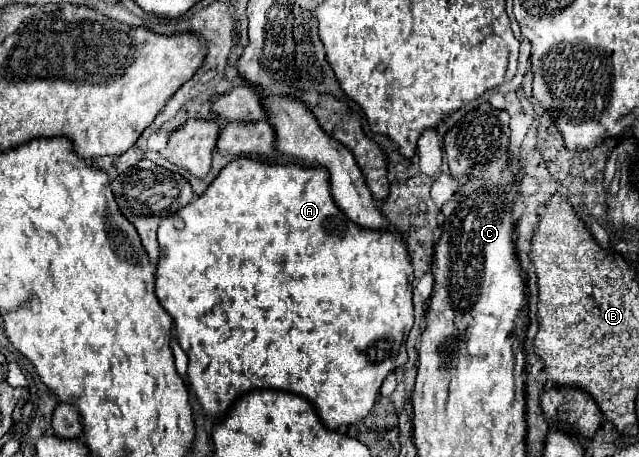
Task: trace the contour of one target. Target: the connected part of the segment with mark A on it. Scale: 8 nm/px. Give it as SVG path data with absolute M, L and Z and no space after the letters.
M237 158L229 162L215 182L197 200L189 202L183 210L167 216L157 230L159 236L159 264L155 274L155 290L161 306L171 314L177 330L177 340L189 358L187 380L195 392L203 412L219 422L229 412L231 404L239 396L251 390L281 390L305 398L315 408L319 420L329 430L361 422L375 404L381 382L385 376L405 362L405 322L413 320L413 268L409 264L409 252L391 230L363 230L355 226L333 202L329 190L329 174L325 168L301 168L295 164L263 164L251 158Z

